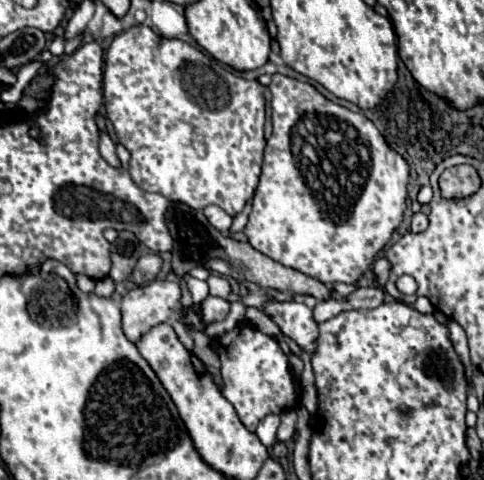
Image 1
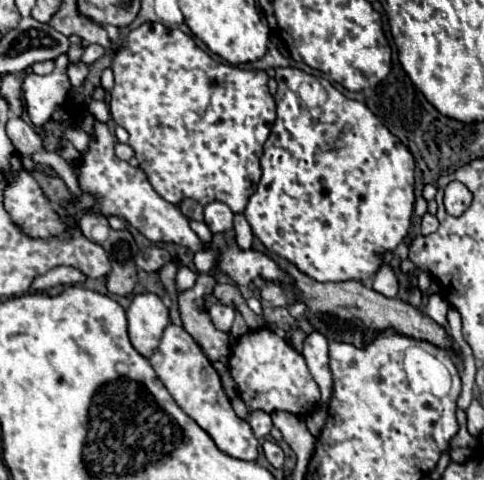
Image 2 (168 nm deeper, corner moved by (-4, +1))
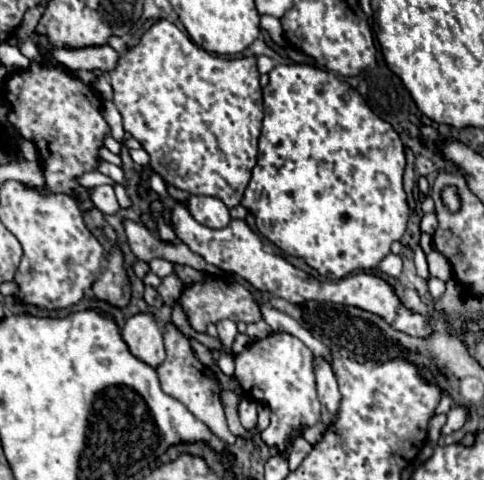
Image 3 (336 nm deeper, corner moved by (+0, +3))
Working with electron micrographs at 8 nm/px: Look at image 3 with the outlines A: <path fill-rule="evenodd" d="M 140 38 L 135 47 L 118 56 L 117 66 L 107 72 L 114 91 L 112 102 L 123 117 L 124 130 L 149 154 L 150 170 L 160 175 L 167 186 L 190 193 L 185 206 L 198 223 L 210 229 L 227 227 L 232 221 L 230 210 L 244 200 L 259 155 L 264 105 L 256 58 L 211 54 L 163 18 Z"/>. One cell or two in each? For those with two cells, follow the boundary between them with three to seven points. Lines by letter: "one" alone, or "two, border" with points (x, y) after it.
A: two, border (190, 196), (192, 194), (216, 196), (230, 209)

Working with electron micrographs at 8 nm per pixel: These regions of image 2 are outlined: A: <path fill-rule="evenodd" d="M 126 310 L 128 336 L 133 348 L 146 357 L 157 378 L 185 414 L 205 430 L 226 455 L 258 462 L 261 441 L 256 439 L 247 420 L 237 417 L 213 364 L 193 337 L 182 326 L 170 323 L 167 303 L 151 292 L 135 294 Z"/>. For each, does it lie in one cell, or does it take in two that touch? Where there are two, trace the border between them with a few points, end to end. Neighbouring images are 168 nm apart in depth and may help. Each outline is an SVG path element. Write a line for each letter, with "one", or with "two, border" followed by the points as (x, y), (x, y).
A: two, border (169, 322), (164, 327), (156, 350), (148, 359)

